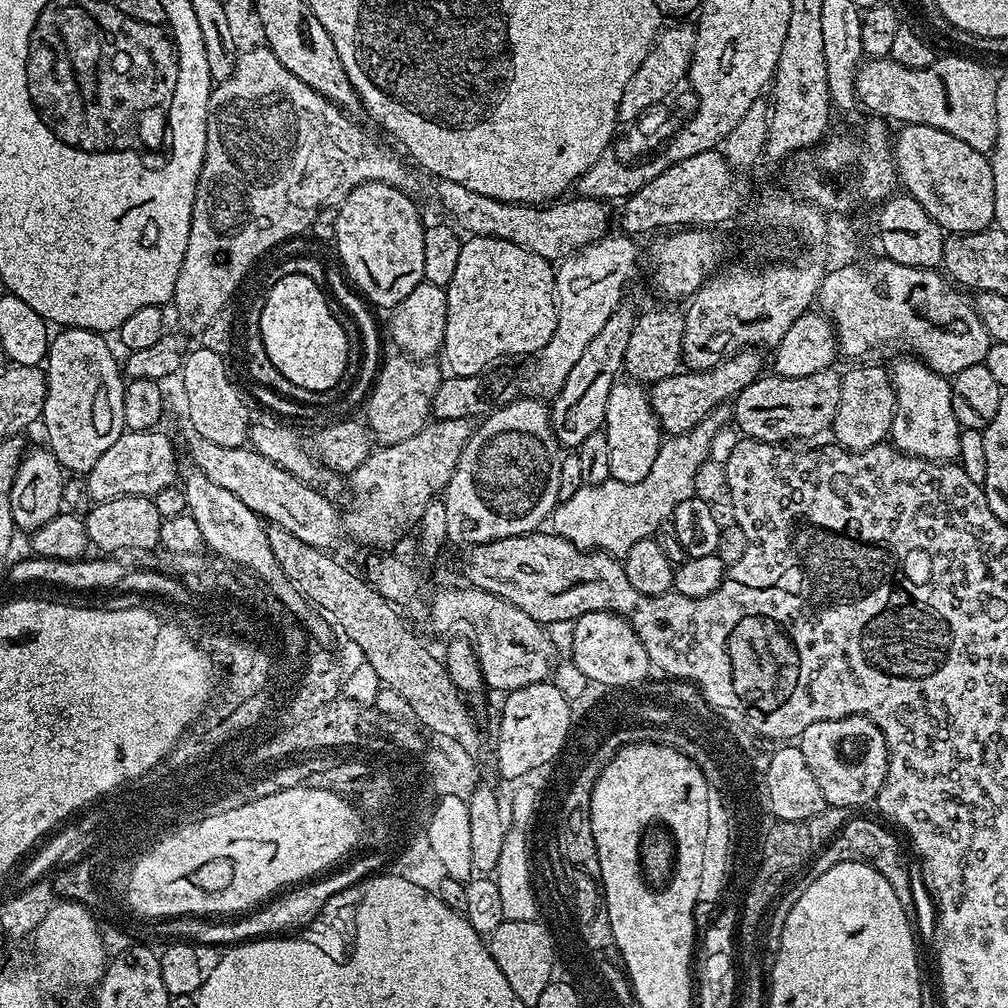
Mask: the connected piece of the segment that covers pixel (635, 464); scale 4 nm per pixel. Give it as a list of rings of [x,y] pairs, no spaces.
[[[631,378],[617,379],[616,384],[610,390],[610,402],[606,402],[606,418],[602,431],[609,442],[611,479],[624,483],[636,483],[645,478],[650,472],[654,458],[658,455],[662,443],[662,429],[656,415],[652,413],[649,389],[643,383]]]

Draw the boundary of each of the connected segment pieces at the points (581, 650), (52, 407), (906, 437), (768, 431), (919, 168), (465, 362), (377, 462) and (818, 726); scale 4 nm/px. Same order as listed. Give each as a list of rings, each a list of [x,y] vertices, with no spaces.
[[[607,610],[587,612],[575,620],[572,625],[570,658],[593,685],[605,684],[609,690],[628,690],[649,679],[650,665],[646,646],[642,646],[628,620]]]
[[[60,328],[48,341],[48,355],[43,365],[45,374],[45,402],[42,425],[48,435],[46,447],[68,474],[86,474],[102,452],[118,440],[124,427],[124,386],[122,364],[99,332],[85,328]]]
[[[900,358],[896,365],[891,365],[890,375],[896,391],[896,409],[892,419],[890,440],[901,452],[910,456],[920,456],[923,460],[933,462],[952,462],[960,452],[960,435],[962,429],[952,405],[952,386],[949,377],[938,375],[919,358]]]
[[[831,368],[803,378],[785,378],[775,374],[761,376],[734,398],[734,424],[747,439],[764,443],[792,442],[794,438],[812,438],[826,432],[840,409],[841,375],[835,372]]]
[[[906,124],[899,131],[894,136],[894,155],[903,191],[913,196],[945,233],[978,232],[993,227],[996,215],[991,159],[954,138],[954,134],[934,130],[934,126]]]
[[[469,235],[460,245],[458,254],[458,267],[454,270],[454,278],[450,278],[447,286],[446,298],[446,326],[442,347],[443,363],[448,363],[447,371],[453,376],[478,375],[483,373],[489,366],[503,361],[503,356],[524,356],[527,352],[539,353],[550,342],[550,338],[556,329],[556,274],[553,261],[542,258],[522,246],[514,246],[514,242],[506,242],[502,238],[493,236]]]
[[[433,419],[431,422],[424,425],[422,430],[418,430],[418,434],[414,434],[412,438],[406,438],[406,442],[398,442],[397,444],[385,444],[377,447],[375,450],[368,453],[360,464],[357,464],[350,473],[350,479],[352,479],[352,497],[348,500],[348,516],[346,512],[346,526],[348,522],[348,532],[357,540],[360,544],[369,544],[372,550],[388,550],[392,543],[407,530],[408,527],[415,525],[422,518],[422,514],[426,510],[426,506],[430,501],[437,495],[438,490],[444,489],[445,486],[450,482],[450,478],[454,474],[456,469],[456,463],[458,458],[462,454],[464,449],[464,443],[467,442],[469,436],[474,431],[473,425],[469,423],[467,419],[463,420],[439,420]]]
[[[846,716],[837,720],[816,720],[814,726],[806,726],[806,730],[798,738],[798,746],[806,758],[806,766],[818,778],[818,786],[822,786],[825,805],[836,808],[856,808],[859,804],[871,805],[880,792],[882,782],[888,769],[888,743],[882,730],[868,716]]]

